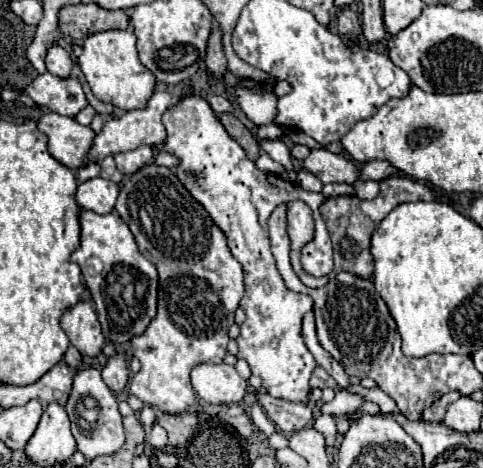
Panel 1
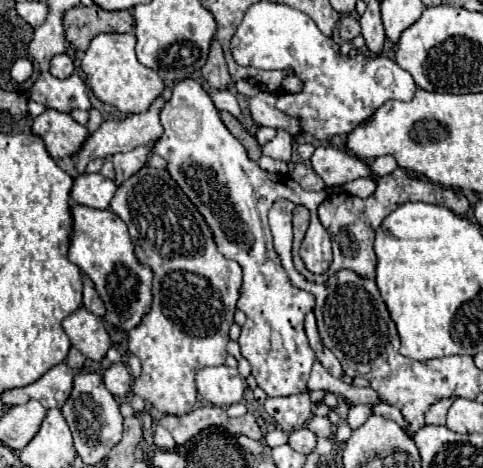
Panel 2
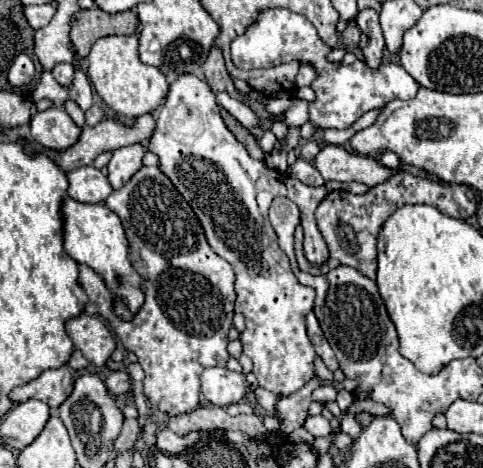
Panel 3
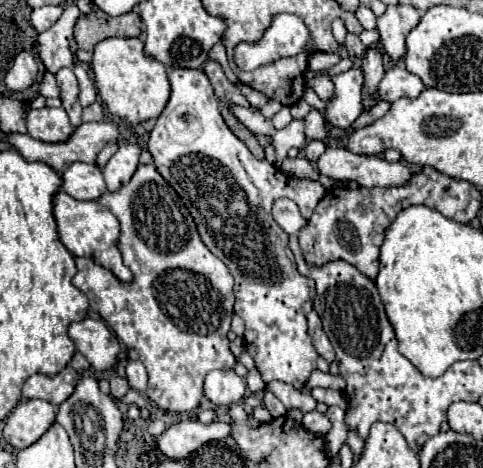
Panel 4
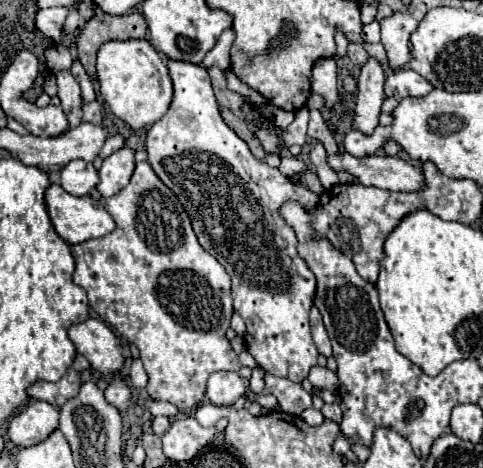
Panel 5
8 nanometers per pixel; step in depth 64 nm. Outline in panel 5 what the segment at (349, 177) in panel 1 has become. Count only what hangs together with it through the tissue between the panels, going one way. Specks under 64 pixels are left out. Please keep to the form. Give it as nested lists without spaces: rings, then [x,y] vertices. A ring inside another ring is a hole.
[[[336,152],[328,156],[328,166],[334,172],[352,174],[364,186],[376,186],[394,192],[416,192],[424,184],[422,172],[398,156],[356,158],[348,152]]]

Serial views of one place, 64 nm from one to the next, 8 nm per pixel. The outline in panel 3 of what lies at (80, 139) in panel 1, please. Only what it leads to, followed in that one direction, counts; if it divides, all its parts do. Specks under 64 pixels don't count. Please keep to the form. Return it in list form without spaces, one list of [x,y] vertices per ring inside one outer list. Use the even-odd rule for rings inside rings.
[[[48,108],[32,116],[32,138],[52,152],[62,152],[72,148],[80,138],[82,128],[66,114],[64,108]]]

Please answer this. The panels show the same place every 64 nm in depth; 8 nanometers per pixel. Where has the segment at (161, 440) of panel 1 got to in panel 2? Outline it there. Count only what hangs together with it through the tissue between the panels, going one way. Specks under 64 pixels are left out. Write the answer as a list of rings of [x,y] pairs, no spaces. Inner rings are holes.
[[[156,426],[156,430],[154,430],[154,444],[160,450],[170,450],[170,448],[176,446],[174,440],[172,440],[172,436],[170,436],[170,432],[166,428],[162,428],[162,426]]]

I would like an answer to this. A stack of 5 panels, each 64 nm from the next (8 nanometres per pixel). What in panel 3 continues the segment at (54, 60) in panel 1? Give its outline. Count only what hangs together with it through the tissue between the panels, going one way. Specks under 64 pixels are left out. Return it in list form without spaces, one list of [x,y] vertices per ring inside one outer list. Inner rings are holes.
[[[56,64],[56,68],[52,68],[52,76],[60,84],[70,84],[74,78],[74,66],[72,64]]]

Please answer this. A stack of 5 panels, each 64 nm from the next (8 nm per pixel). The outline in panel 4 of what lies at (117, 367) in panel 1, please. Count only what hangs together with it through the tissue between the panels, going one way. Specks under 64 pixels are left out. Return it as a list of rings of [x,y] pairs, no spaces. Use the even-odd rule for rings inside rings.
[[[112,376],[110,378],[110,390],[112,390],[112,394],[116,396],[116,398],[120,398],[120,396],[124,396],[126,392],[128,392],[128,380],[126,378],[120,378],[120,376]]]

